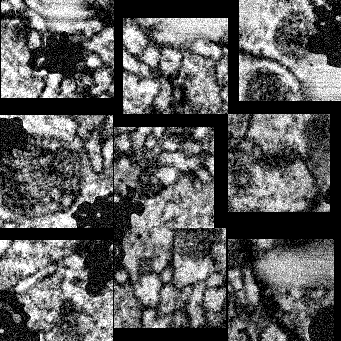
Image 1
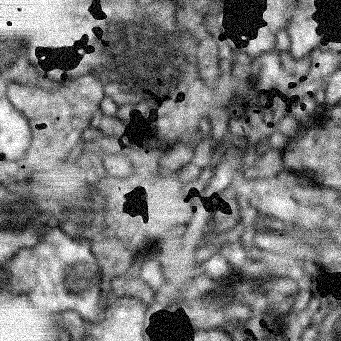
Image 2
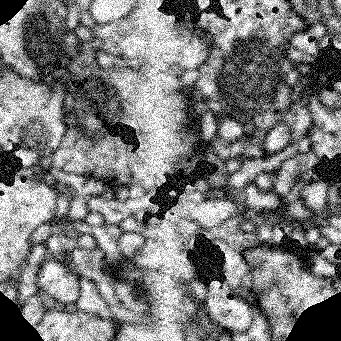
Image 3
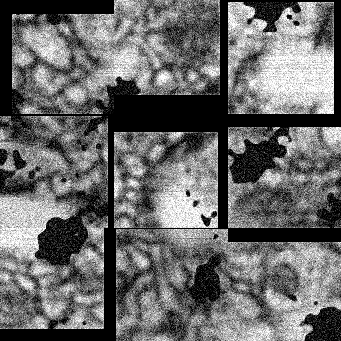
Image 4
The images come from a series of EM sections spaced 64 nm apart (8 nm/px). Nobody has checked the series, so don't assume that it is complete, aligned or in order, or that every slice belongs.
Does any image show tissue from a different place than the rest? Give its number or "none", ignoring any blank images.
none

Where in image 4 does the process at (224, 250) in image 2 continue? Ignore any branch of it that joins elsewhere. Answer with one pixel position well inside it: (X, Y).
(120, 261)

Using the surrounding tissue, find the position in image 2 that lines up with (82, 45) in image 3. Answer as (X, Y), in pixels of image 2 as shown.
(31, 185)

